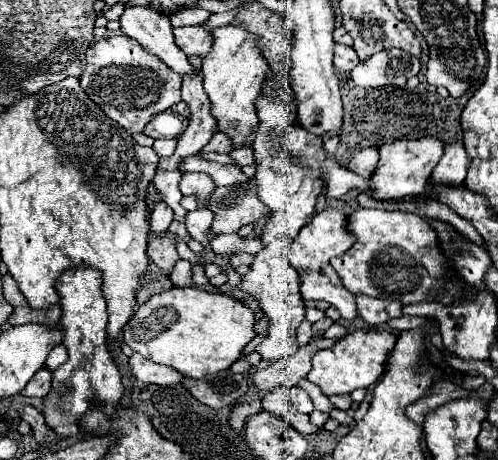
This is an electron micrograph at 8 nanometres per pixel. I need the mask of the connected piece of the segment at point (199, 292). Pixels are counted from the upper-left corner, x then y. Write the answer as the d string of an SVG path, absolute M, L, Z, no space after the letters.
M172 287L150 297L122 329L122 339L132 351L138 351L154 363L174 367L192 379L228 369L242 357L246 343L254 339L254 335L254 313L246 305L228 295L198 287Z

